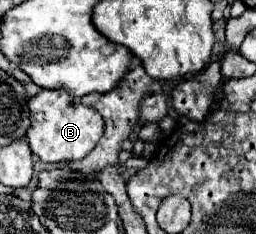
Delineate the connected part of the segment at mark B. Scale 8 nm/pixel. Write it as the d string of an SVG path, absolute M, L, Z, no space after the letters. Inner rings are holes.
M42 89L36 97L28 99L30 129L26 131L32 153L44 163L60 163L86 157L104 133L104 121L96 109L86 107L80 99L58 89Z

